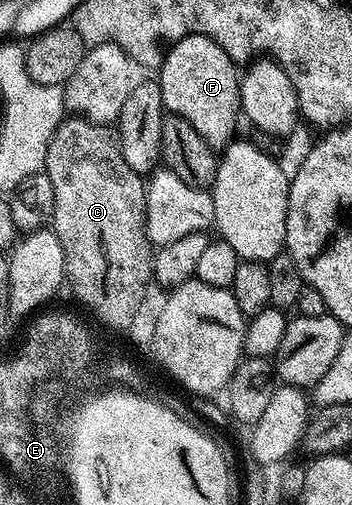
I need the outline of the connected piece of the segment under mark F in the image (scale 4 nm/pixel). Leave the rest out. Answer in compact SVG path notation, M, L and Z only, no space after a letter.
M196 33L172 42L161 60L159 84L161 104L172 116L187 119L215 151L224 151L234 140L241 111L241 83L238 66L210 37Z

